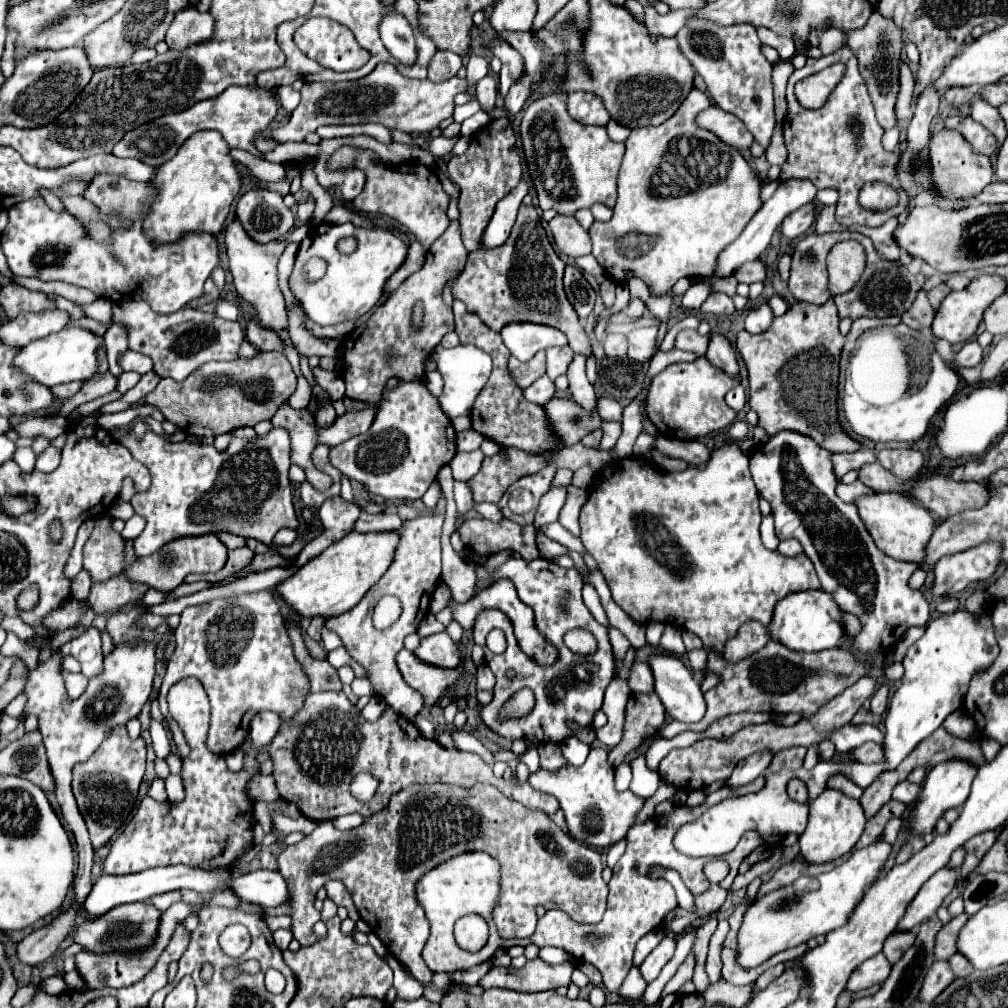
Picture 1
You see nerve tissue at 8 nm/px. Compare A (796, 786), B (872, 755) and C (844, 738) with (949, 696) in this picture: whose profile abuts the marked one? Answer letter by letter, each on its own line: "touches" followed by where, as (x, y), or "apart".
A: touches (805, 786)
B: touches (872, 763)
C: touches (884, 735)

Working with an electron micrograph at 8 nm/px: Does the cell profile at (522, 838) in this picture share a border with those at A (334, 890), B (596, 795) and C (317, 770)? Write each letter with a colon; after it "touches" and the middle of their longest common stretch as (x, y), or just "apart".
A: touches (349, 893)
B: touches (582, 843)
C: touches (464, 787)

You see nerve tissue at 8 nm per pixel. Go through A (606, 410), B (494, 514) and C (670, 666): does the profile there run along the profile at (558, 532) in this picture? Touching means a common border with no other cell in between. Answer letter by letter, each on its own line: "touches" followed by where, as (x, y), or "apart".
A: apart
B: apart
C: apart

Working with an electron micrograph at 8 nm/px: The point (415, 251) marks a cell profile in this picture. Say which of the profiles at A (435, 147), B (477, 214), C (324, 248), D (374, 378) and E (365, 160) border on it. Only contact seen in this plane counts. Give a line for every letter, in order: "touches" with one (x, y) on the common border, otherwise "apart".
A: apart
B: apart
C: touches (398, 268)
D: touches (412, 274)
E: touches (421, 245)

